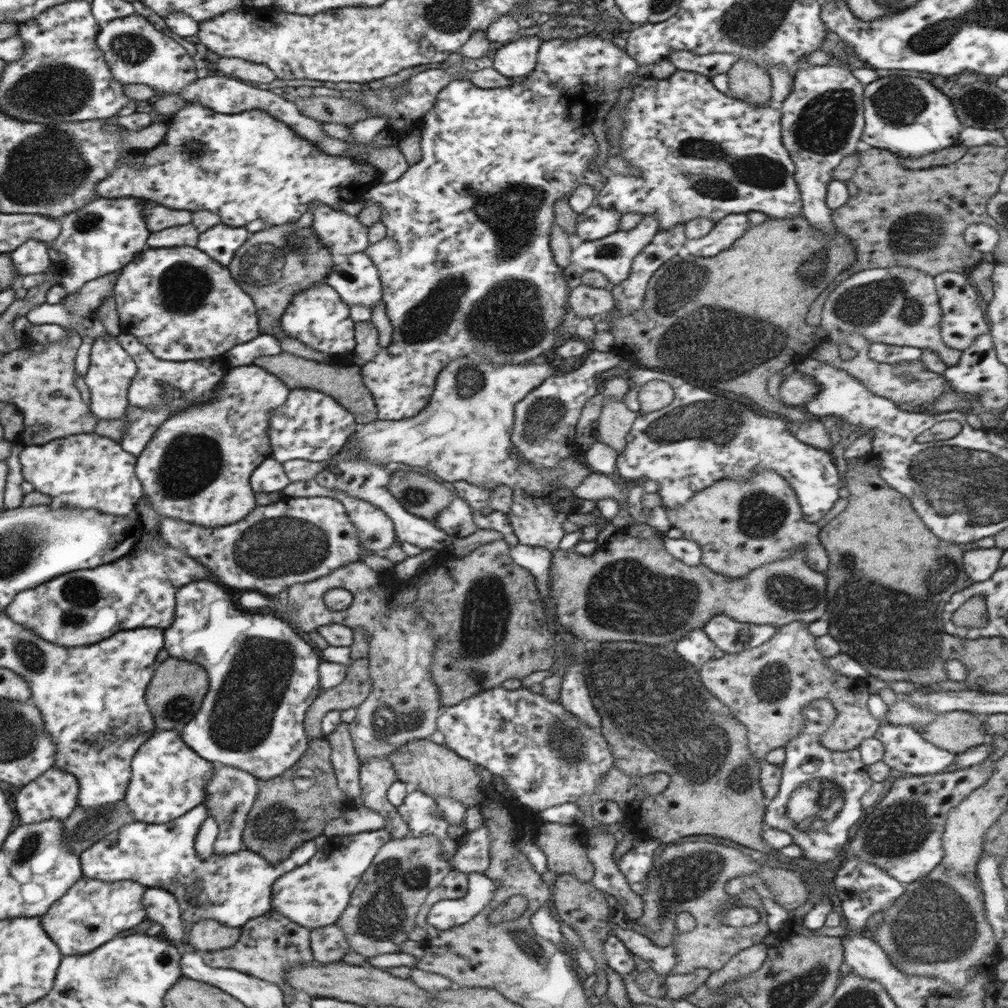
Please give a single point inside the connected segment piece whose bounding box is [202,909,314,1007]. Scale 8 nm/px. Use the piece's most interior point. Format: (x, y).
(269, 944)

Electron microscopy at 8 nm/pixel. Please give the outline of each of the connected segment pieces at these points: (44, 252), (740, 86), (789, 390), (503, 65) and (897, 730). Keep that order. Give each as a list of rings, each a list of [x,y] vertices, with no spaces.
[[[28,241],[10,255],[20,277],[42,274],[51,268],[50,246],[44,242]]]
[[[737,59],[727,72],[732,98],[752,103],[757,108],[768,107],[772,84],[767,69],[750,59]]]
[[[797,371],[789,376],[781,377],[777,384],[780,386],[779,394],[783,405],[802,408],[810,401],[810,397],[820,389],[816,382]]]
[[[536,35],[522,36],[499,48],[493,60],[492,70],[502,76],[523,78],[534,70],[542,39]]]
[[[884,722],[883,726],[876,730],[874,736],[884,745],[884,758],[882,760],[890,768],[896,768],[896,770],[904,772],[905,775],[934,774],[952,769],[956,755],[958,755],[936,747],[936,745],[926,741],[921,732],[908,726],[897,726]]]

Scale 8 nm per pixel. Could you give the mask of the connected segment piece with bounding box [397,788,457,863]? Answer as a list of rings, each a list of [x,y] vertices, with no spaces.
[[[416,788],[406,795],[404,802],[397,809],[408,825],[410,836],[436,835],[442,845],[443,858],[451,863],[457,843],[447,836],[446,830],[450,824],[438,815],[438,805],[435,800]]]

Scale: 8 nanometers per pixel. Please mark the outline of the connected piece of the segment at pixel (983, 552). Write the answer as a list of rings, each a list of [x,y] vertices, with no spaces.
[[[978,548],[971,549],[964,554],[964,572],[974,583],[982,583],[989,580],[998,570],[1002,549]]]

